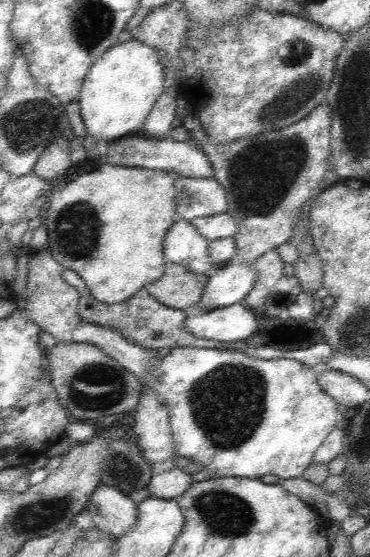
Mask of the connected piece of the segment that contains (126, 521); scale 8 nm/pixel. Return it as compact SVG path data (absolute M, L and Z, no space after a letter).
M98 484L87 504L93 525L112 536L124 536L136 522L137 505L118 488Z

